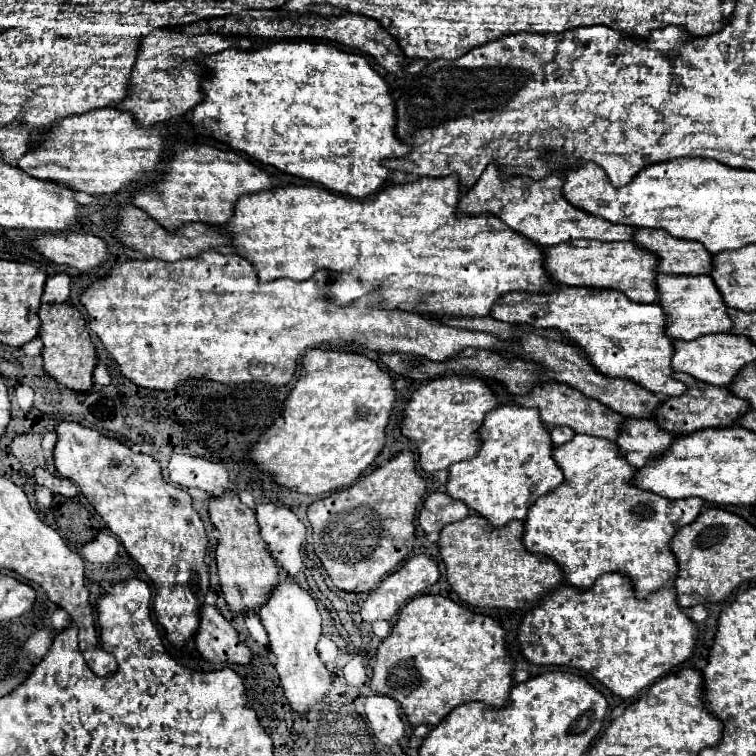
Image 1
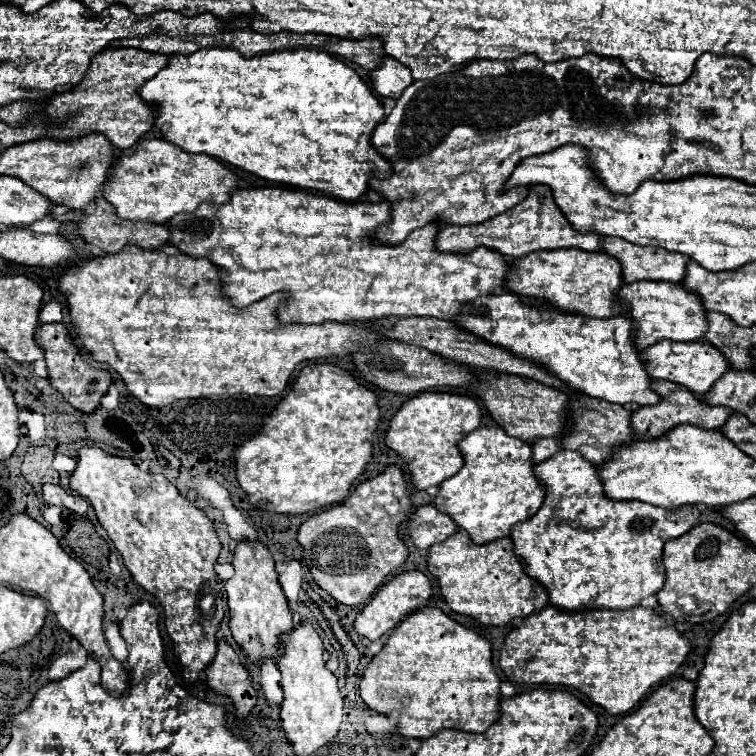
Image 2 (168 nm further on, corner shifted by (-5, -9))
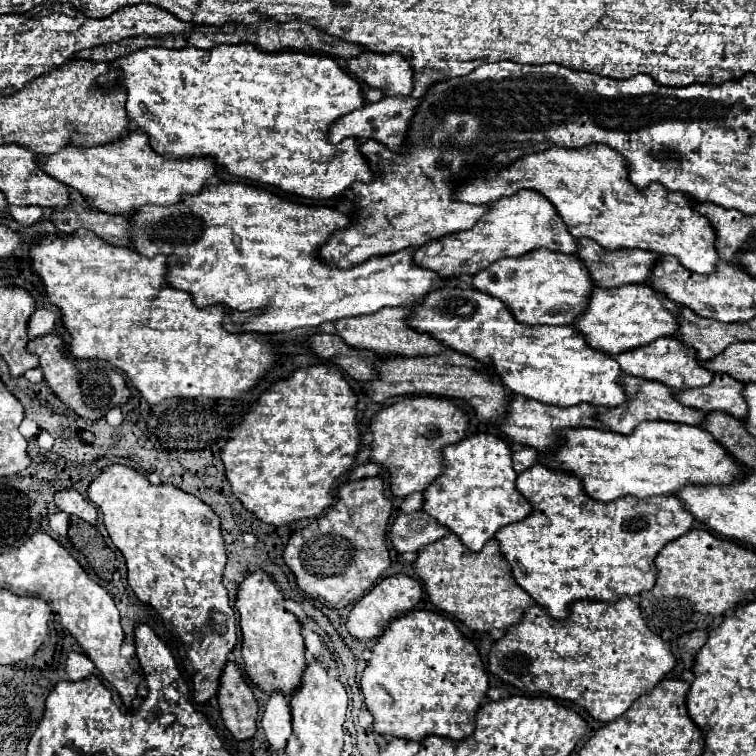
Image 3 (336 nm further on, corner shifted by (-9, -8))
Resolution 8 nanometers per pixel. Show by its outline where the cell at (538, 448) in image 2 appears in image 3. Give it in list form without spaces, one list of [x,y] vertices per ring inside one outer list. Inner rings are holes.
[[[520,449],[512,455],[512,463],[514,463],[514,471],[522,473],[528,467],[532,467],[534,463],[538,463],[538,451],[536,449]]]

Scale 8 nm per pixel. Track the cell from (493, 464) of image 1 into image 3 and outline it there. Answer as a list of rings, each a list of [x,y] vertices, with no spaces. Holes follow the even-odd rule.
[[[490,433],[472,435],[468,439],[462,439],[460,443],[442,449],[442,467],[444,467],[442,475],[436,477],[436,481],[424,489],[422,511],[434,517],[444,527],[448,527],[452,533],[456,533],[470,551],[480,551],[484,543],[496,535],[498,529],[516,523],[518,519],[524,519],[532,513],[532,505],[522,497],[522,493],[518,493],[514,485],[516,471],[512,469],[512,451],[508,441]]]

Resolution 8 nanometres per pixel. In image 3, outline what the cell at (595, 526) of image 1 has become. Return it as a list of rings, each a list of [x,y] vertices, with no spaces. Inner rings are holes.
[[[542,463],[520,473],[516,477],[516,489],[532,501],[532,513],[522,521],[502,527],[494,539],[500,543],[500,553],[508,561],[514,581],[554,619],[568,617],[570,603],[578,599],[600,599],[612,603],[618,597],[634,597],[642,591],[650,591],[656,583],[654,557],[668,541],[690,531],[694,523],[694,517],[676,497],[648,497],[646,501],[620,497],[612,503],[598,503],[584,493],[578,477],[552,471]]]

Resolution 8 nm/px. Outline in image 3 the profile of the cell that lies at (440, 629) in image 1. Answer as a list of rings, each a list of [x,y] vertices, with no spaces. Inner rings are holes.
[[[410,611],[394,619],[372,647],[372,657],[362,673],[360,691],[374,715],[372,729],[422,741],[428,735],[460,741],[474,731],[474,715],[486,701],[488,673],[482,659],[456,625],[432,611]]]

